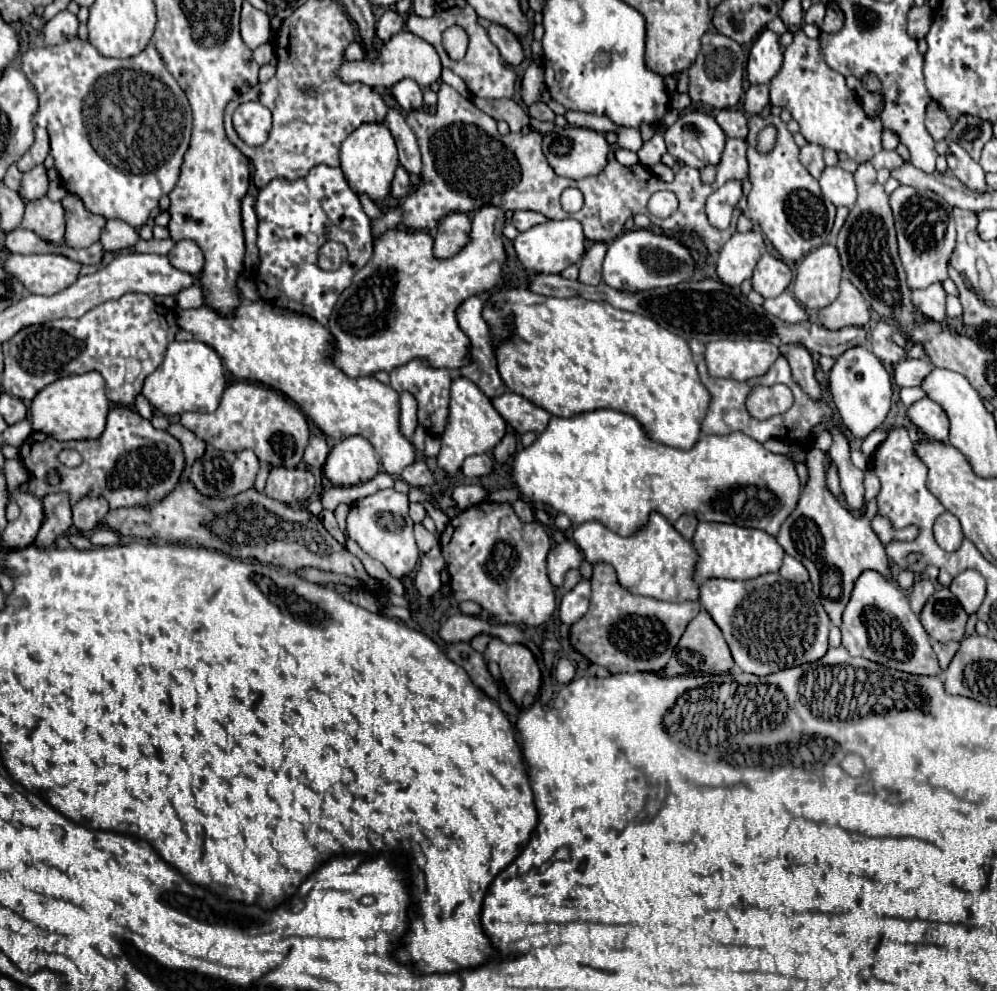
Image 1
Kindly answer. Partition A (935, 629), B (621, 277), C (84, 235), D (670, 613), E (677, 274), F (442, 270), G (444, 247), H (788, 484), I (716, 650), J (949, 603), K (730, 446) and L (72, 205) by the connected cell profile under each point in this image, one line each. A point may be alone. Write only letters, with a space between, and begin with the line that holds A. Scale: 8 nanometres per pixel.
A J
B E
C L
D
F
G
H K
I

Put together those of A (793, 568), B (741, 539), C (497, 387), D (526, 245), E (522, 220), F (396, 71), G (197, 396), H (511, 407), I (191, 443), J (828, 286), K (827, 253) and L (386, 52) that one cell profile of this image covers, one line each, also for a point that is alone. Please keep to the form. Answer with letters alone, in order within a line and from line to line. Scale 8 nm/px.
A
B
C
D
E
F L
G
H
I
J K

